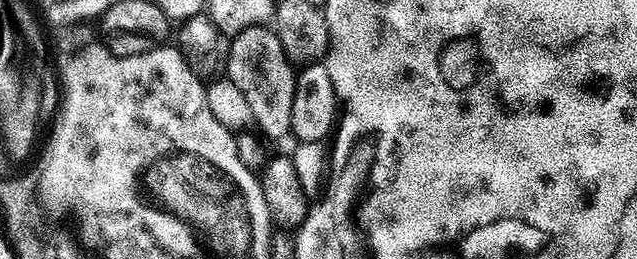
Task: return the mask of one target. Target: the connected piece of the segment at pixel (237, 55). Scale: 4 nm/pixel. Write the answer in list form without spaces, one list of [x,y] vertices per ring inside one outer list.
[[[251,26],[230,40],[226,78],[243,92],[251,108],[252,122],[264,138],[290,136],[296,74],[292,61],[283,51],[276,30],[270,26]]]

